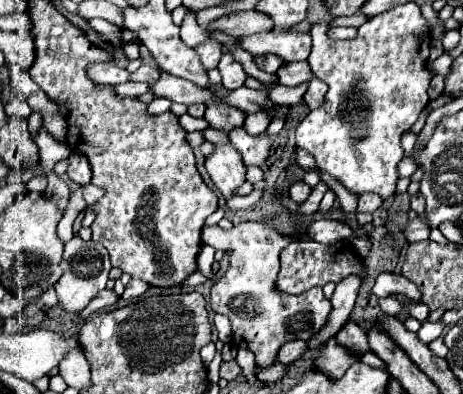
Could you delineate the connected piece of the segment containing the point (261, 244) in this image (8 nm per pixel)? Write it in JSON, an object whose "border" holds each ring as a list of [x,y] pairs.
{"border":[[[241,223],[229,231],[217,225],[205,225],[201,237],[203,243],[223,249],[231,257],[229,271],[211,287],[211,309],[229,317],[233,327],[233,345],[251,349],[255,353],[257,367],[271,367],[281,345],[293,339],[309,339],[325,325],[331,303],[323,295],[321,287],[313,287],[301,295],[281,293],[275,287],[279,253],[289,243],[289,235],[283,237],[265,223]]]}

